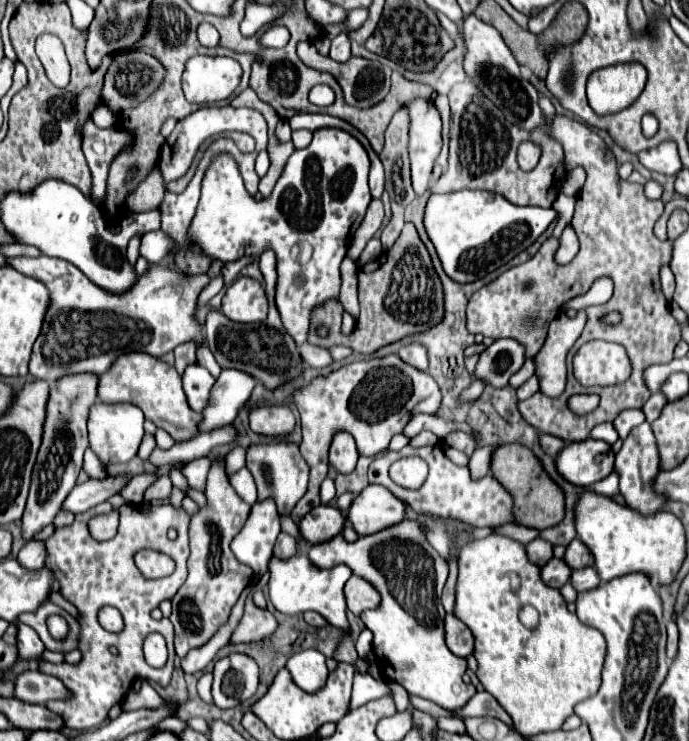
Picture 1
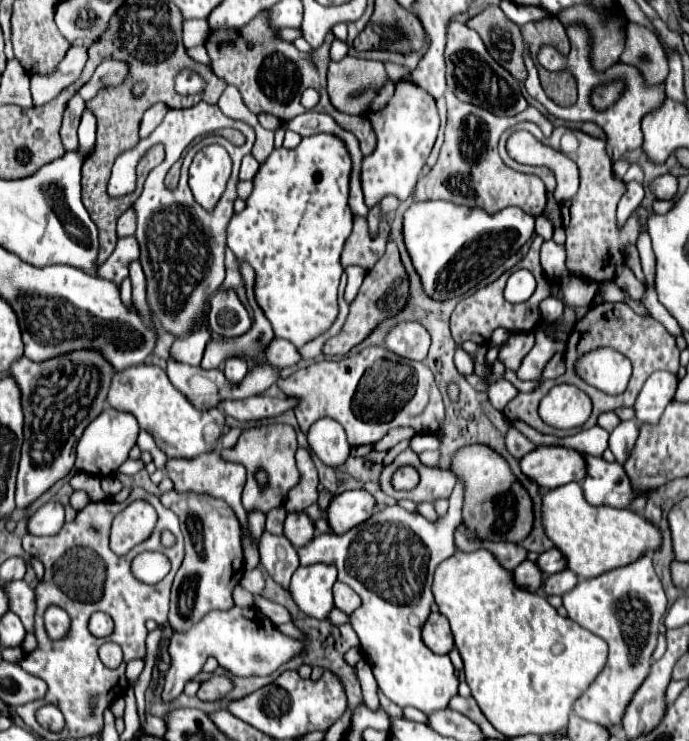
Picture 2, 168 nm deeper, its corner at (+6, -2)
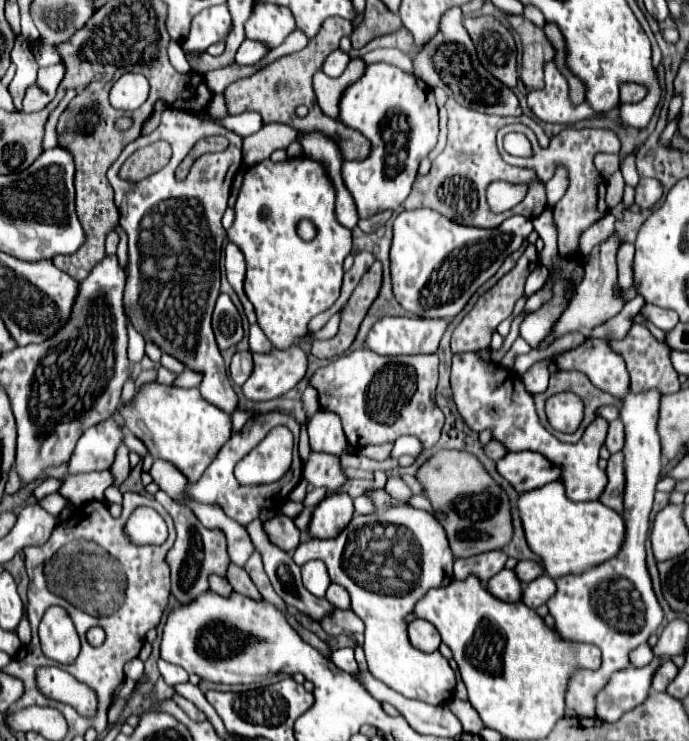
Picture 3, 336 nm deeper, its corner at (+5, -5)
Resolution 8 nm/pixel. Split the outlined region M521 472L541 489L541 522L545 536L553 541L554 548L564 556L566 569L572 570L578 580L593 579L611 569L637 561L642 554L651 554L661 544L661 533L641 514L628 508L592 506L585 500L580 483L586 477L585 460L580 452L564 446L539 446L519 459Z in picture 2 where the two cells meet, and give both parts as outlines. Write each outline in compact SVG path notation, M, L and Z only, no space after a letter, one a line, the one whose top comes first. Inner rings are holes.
M539 446L519 459L521 472L542 492L568 482L583 483L585 460L580 452L564 446Z
M580 483L544 491L541 498L541 522L545 536L564 556L566 569L572 570L578 580L593 579L611 569L637 561L642 554L651 554L661 544L661 533L641 514L628 508L592 506L585 500Z

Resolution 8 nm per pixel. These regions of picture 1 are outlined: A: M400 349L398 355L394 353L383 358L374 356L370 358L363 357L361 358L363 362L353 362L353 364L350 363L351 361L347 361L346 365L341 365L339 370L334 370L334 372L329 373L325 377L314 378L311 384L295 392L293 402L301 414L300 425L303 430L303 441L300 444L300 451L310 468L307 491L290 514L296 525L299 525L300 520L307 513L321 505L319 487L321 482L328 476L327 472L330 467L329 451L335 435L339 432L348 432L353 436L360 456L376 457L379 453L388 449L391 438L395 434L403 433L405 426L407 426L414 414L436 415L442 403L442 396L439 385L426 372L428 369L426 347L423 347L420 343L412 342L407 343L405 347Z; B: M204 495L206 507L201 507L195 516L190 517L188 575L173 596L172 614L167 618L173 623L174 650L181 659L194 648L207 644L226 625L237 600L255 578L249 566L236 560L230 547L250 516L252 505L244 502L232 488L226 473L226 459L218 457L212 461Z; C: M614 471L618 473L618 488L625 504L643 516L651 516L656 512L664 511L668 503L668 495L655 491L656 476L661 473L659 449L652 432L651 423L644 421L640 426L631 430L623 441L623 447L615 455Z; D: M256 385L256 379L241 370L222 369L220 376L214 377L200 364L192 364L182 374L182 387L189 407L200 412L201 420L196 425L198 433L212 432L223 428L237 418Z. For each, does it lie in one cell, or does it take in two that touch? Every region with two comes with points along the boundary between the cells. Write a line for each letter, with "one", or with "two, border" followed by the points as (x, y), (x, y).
A: two, border (397, 355), (415, 368), (425, 371)
B: one
C: one
D: two, border (216, 377), (210, 387), (206, 404), (200, 412)

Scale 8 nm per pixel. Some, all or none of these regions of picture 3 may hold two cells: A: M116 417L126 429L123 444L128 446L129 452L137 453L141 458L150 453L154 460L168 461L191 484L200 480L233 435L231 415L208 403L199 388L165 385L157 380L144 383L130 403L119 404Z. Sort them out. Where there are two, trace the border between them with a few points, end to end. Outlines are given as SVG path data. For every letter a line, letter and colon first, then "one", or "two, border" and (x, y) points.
A: two, border (126, 429), (136, 436), (149, 452)

